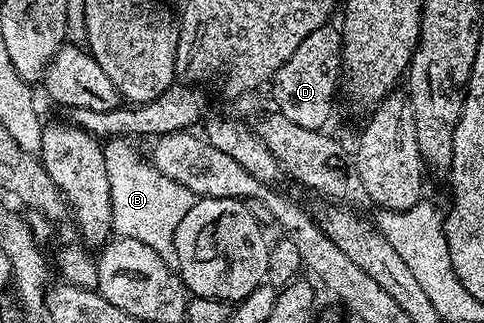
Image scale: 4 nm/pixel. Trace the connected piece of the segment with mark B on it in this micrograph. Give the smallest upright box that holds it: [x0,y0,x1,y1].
[104,137,195,267]

